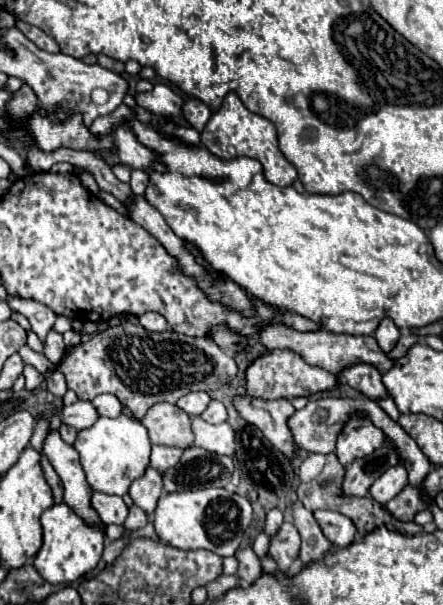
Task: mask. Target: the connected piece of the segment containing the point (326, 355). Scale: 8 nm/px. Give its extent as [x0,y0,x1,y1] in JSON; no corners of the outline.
[259,324,395,374]

